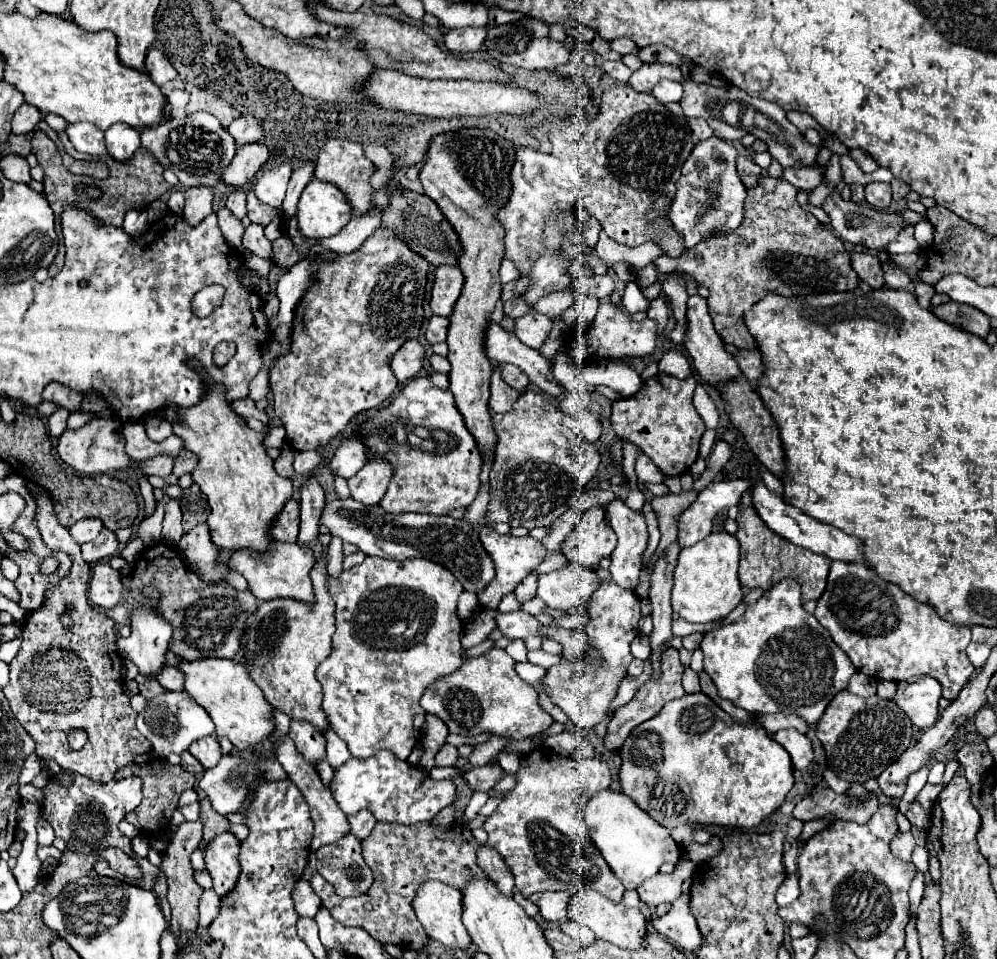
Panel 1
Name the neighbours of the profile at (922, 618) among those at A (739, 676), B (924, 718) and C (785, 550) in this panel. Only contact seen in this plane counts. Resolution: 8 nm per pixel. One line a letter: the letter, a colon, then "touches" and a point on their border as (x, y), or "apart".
A: touches (835, 641)
B: touches (926, 675)
C: touches (826, 580)

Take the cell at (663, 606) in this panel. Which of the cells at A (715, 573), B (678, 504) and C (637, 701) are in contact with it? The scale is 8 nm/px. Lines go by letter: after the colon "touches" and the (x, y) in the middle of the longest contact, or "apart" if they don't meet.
A: touches (672, 581)
B: touches (659, 558)
C: touches (660, 666)

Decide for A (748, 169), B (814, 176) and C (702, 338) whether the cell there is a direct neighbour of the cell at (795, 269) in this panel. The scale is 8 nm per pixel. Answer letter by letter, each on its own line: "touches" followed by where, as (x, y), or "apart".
A: touches (757, 184)
B: touches (790, 183)
C: touches (713, 322)

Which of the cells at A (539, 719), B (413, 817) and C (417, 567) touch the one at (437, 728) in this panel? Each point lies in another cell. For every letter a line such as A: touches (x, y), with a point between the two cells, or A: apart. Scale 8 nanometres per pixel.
A: touches (441, 720)
B: touches (423, 768)
C: touches (422, 728)

